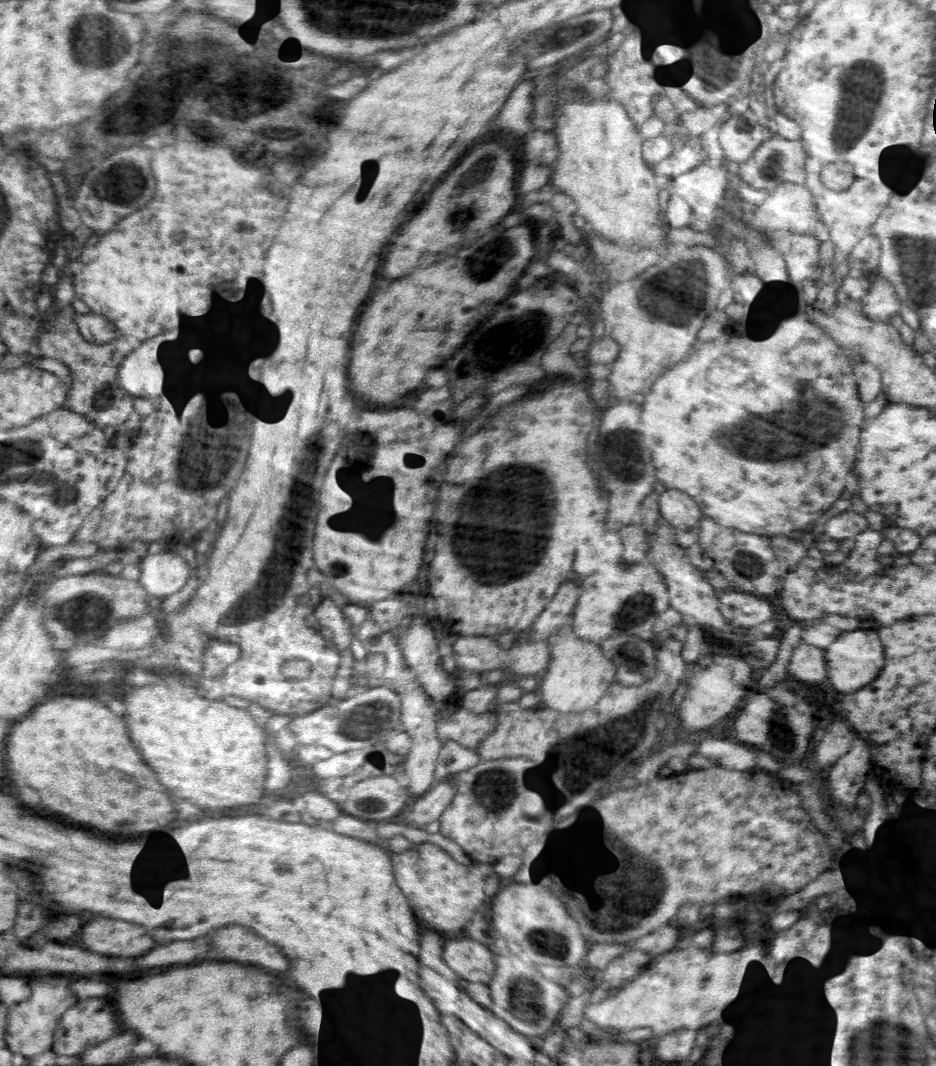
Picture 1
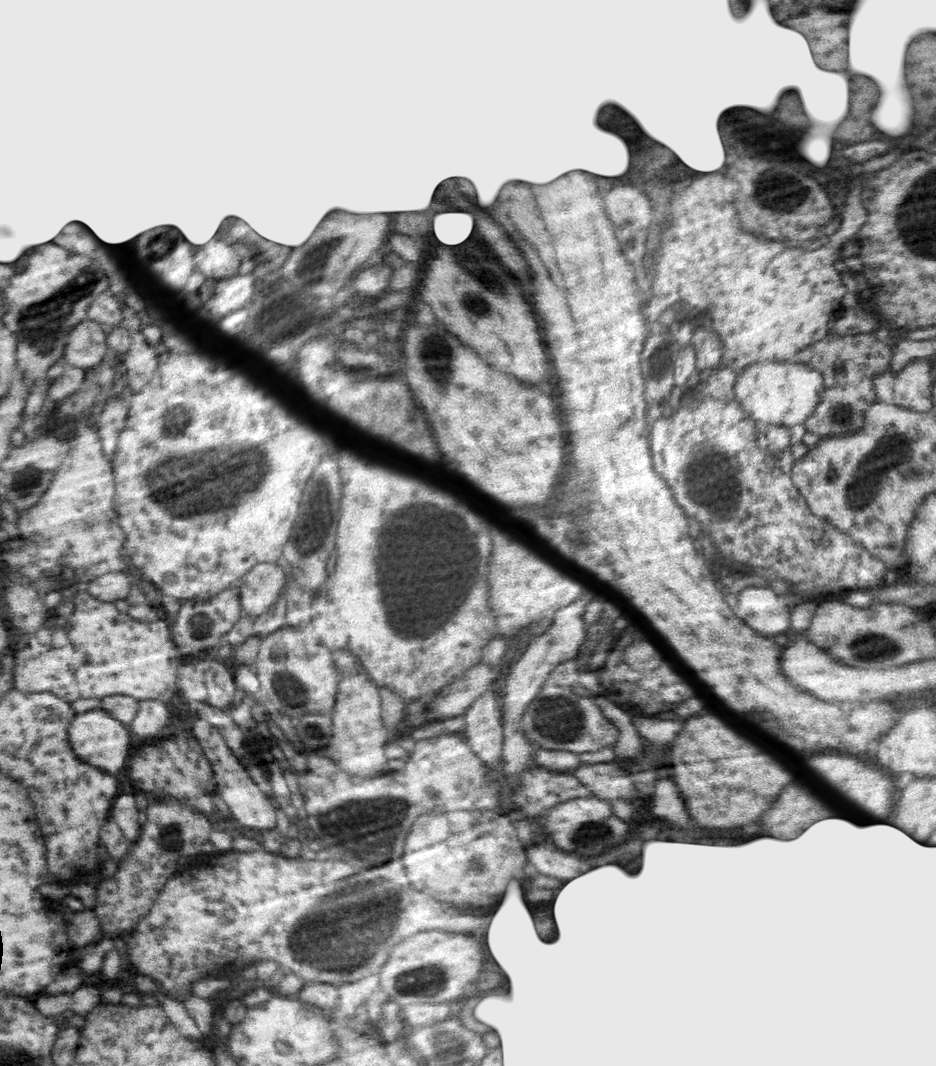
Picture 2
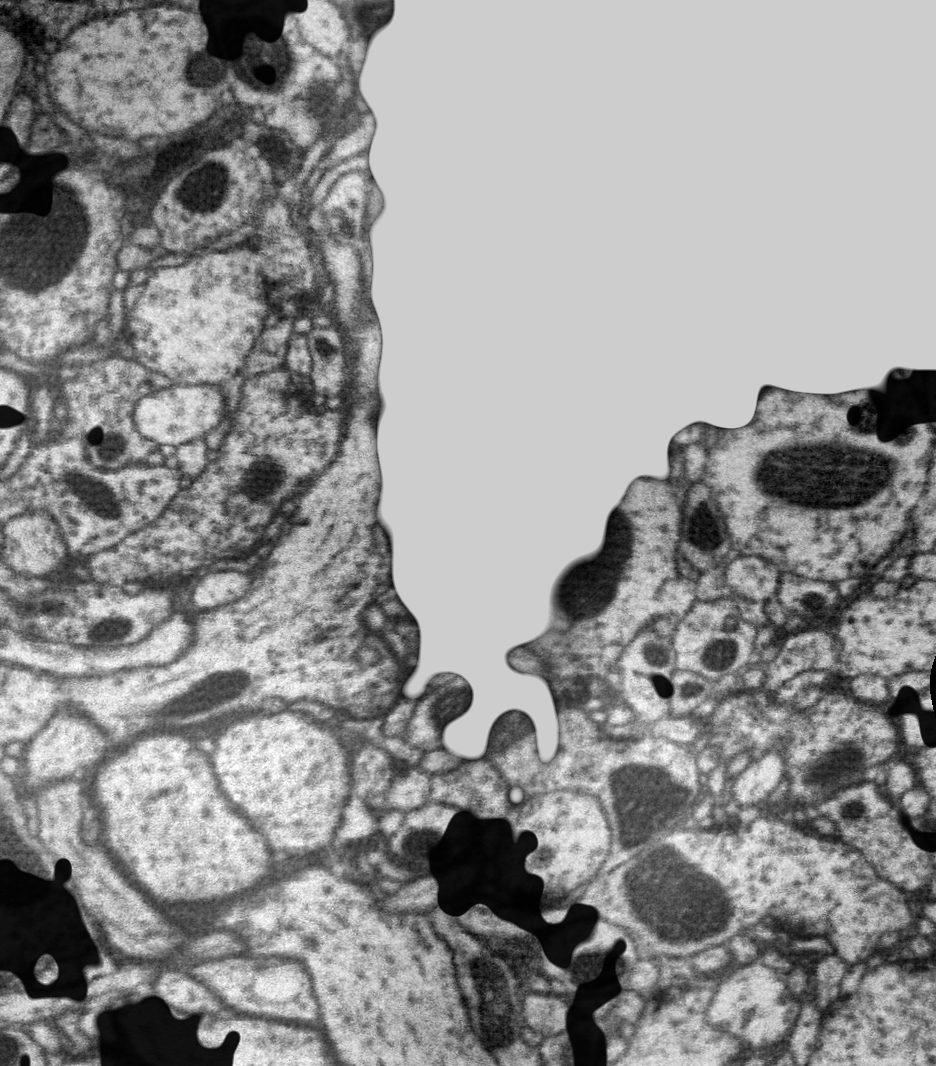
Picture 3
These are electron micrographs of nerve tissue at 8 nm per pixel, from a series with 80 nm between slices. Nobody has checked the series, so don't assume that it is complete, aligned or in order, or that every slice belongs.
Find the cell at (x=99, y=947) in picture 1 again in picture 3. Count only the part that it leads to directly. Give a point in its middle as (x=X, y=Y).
(x=180, y=993)

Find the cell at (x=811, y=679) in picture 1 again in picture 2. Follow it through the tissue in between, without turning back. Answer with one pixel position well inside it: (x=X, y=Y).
(x=151, y=717)

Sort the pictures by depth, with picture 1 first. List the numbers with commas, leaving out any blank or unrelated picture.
1, 2, 3

